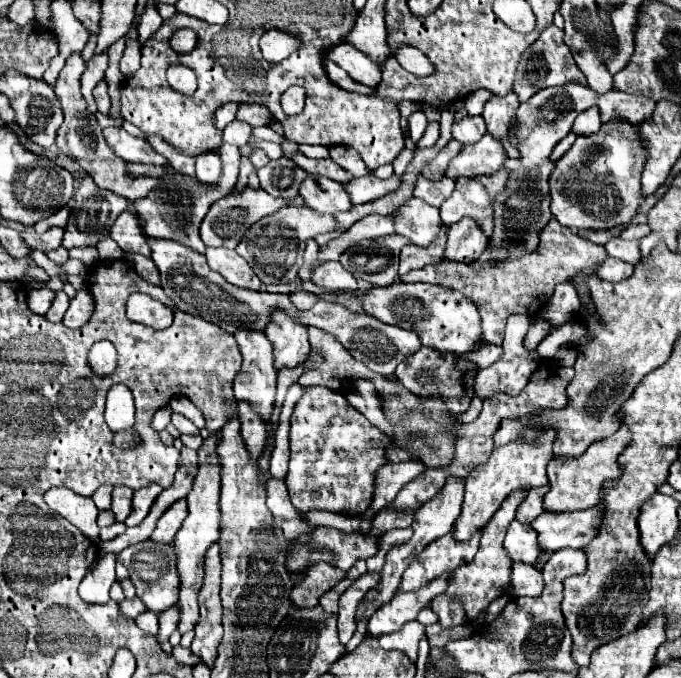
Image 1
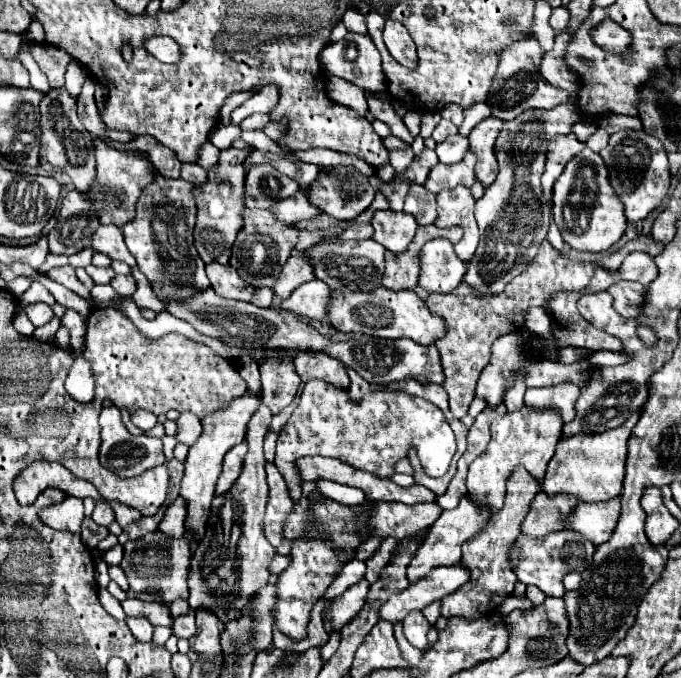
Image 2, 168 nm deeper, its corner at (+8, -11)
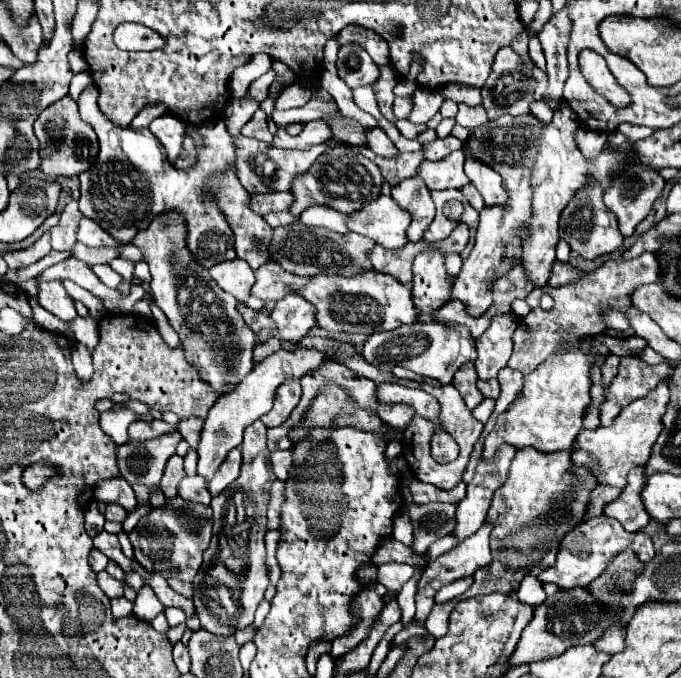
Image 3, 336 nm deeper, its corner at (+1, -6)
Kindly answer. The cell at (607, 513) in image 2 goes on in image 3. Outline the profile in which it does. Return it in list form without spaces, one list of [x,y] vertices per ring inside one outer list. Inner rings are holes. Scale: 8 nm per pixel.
[[[644,466],[632,468],[630,474],[628,474],[628,486],[624,488],[622,496],[618,500],[610,502],[604,510],[604,514],[610,516],[610,518],[616,518],[618,522],[622,522],[622,526],[628,532],[642,530],[650,522],[648,512],[644,510],[644,502],[640,498],[644,486],[646,486]]]

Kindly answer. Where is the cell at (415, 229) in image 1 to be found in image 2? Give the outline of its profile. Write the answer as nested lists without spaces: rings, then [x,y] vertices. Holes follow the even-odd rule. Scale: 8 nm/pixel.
[[[391,209],[375,211],[371,225],[375,229],[373,239],[393,253],[405,251],[409,247],[409,243],[413,241],[413,235],[419,227],[419,223],[417,223],[417,219],[413,219],[413,215],[409,215],[405,211],[397,213]]]

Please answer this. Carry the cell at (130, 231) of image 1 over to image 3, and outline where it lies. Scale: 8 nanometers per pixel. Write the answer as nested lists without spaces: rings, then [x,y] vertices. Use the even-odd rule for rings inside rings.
[[[82,218],[80,226],[78,226],[78,234],[76,234],[78,242],[86,244],[86,246],[120,246],[108,232],[104,232],[96,222],[92,222],[90,218]]]

